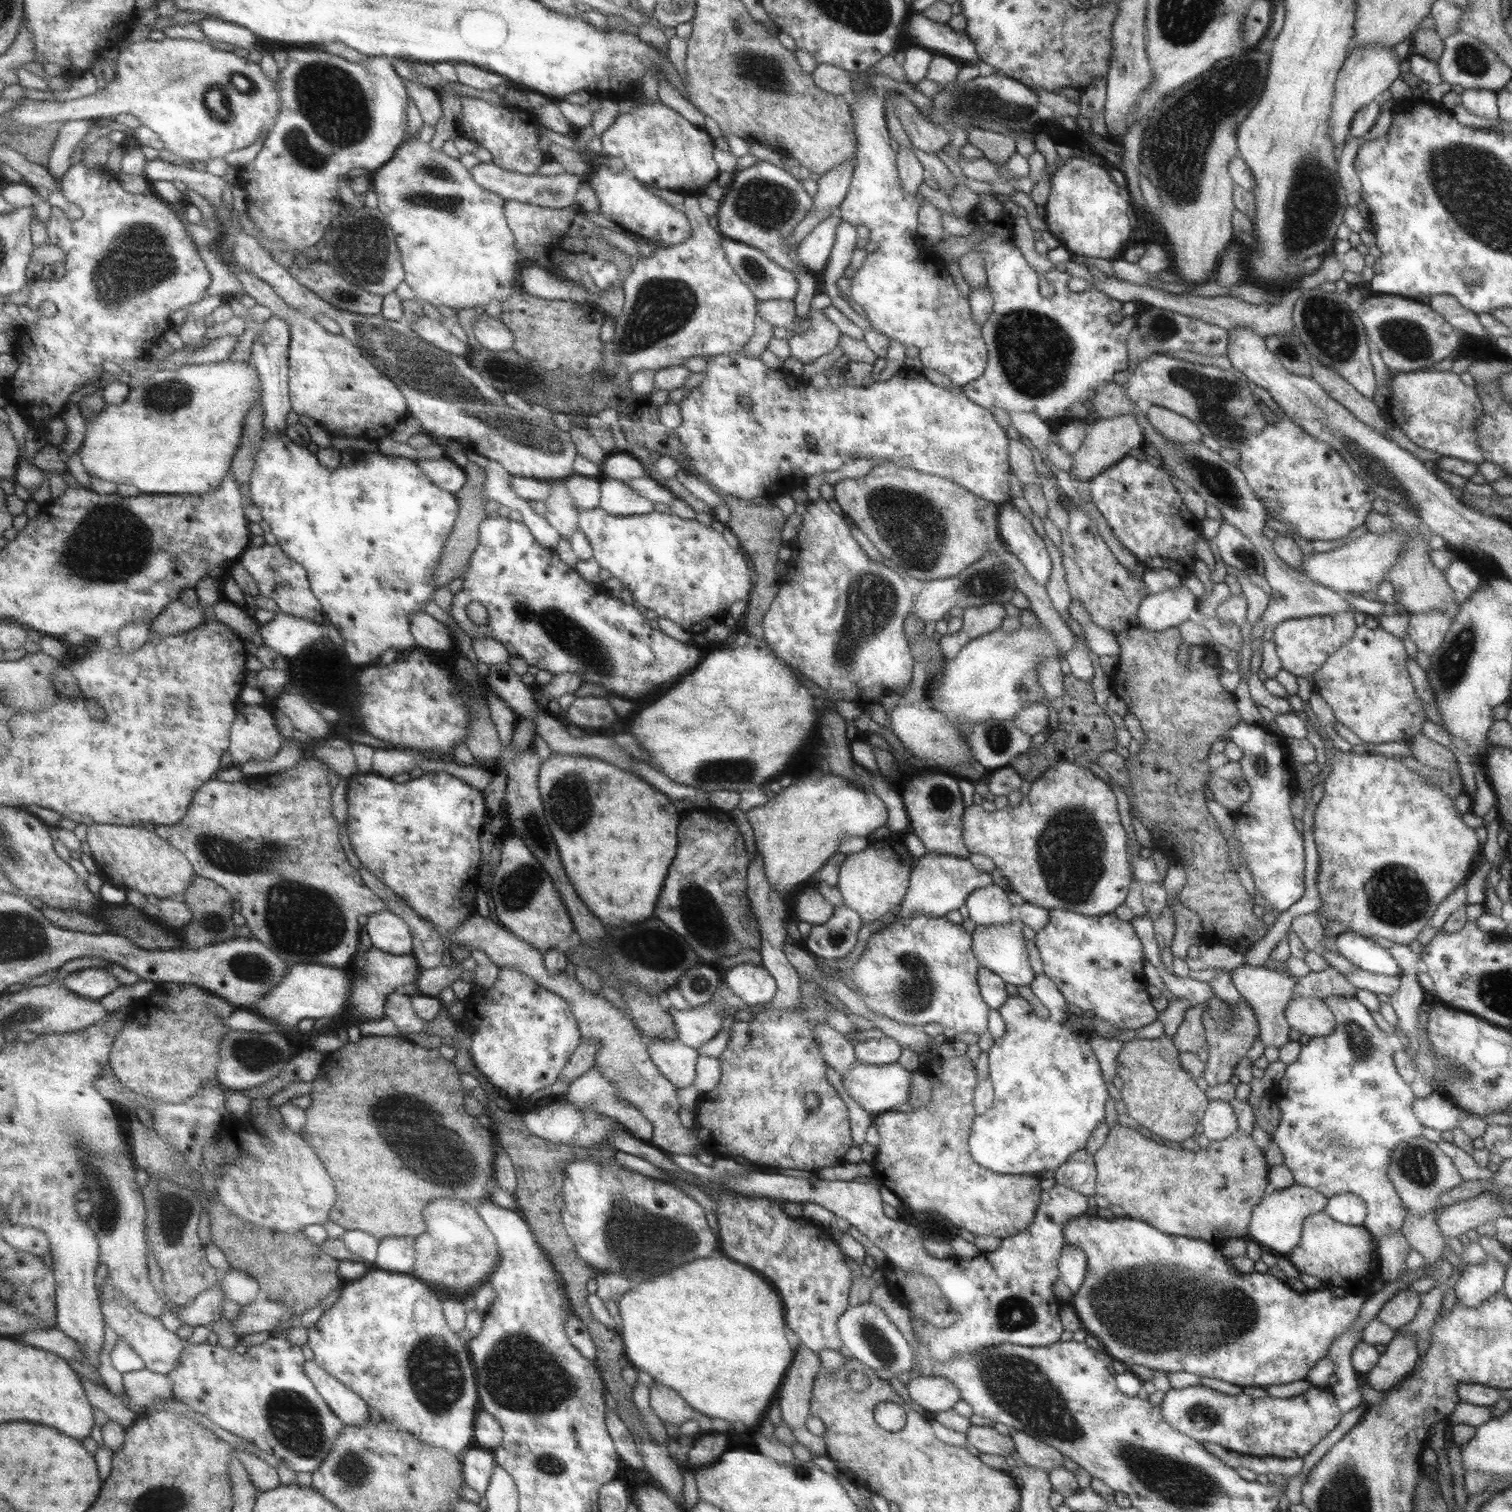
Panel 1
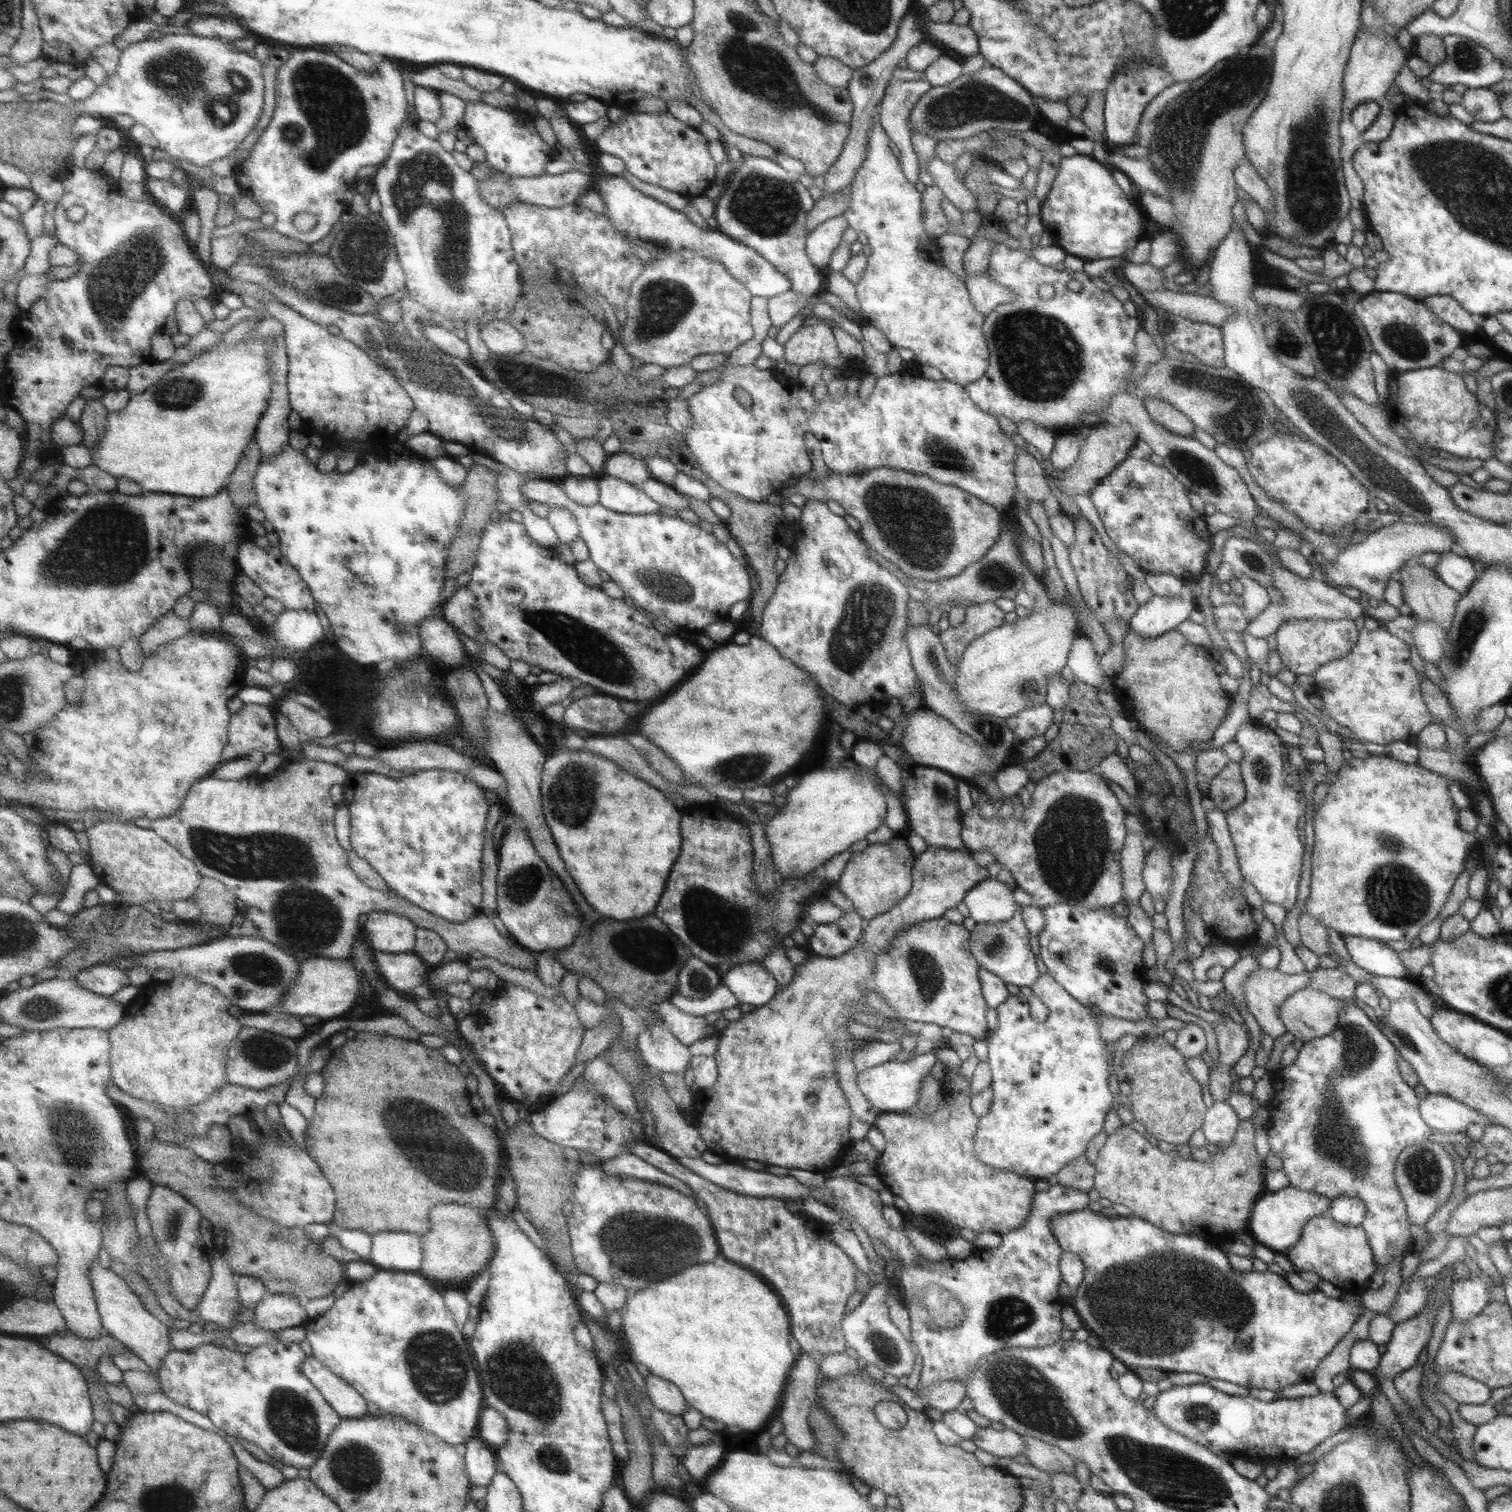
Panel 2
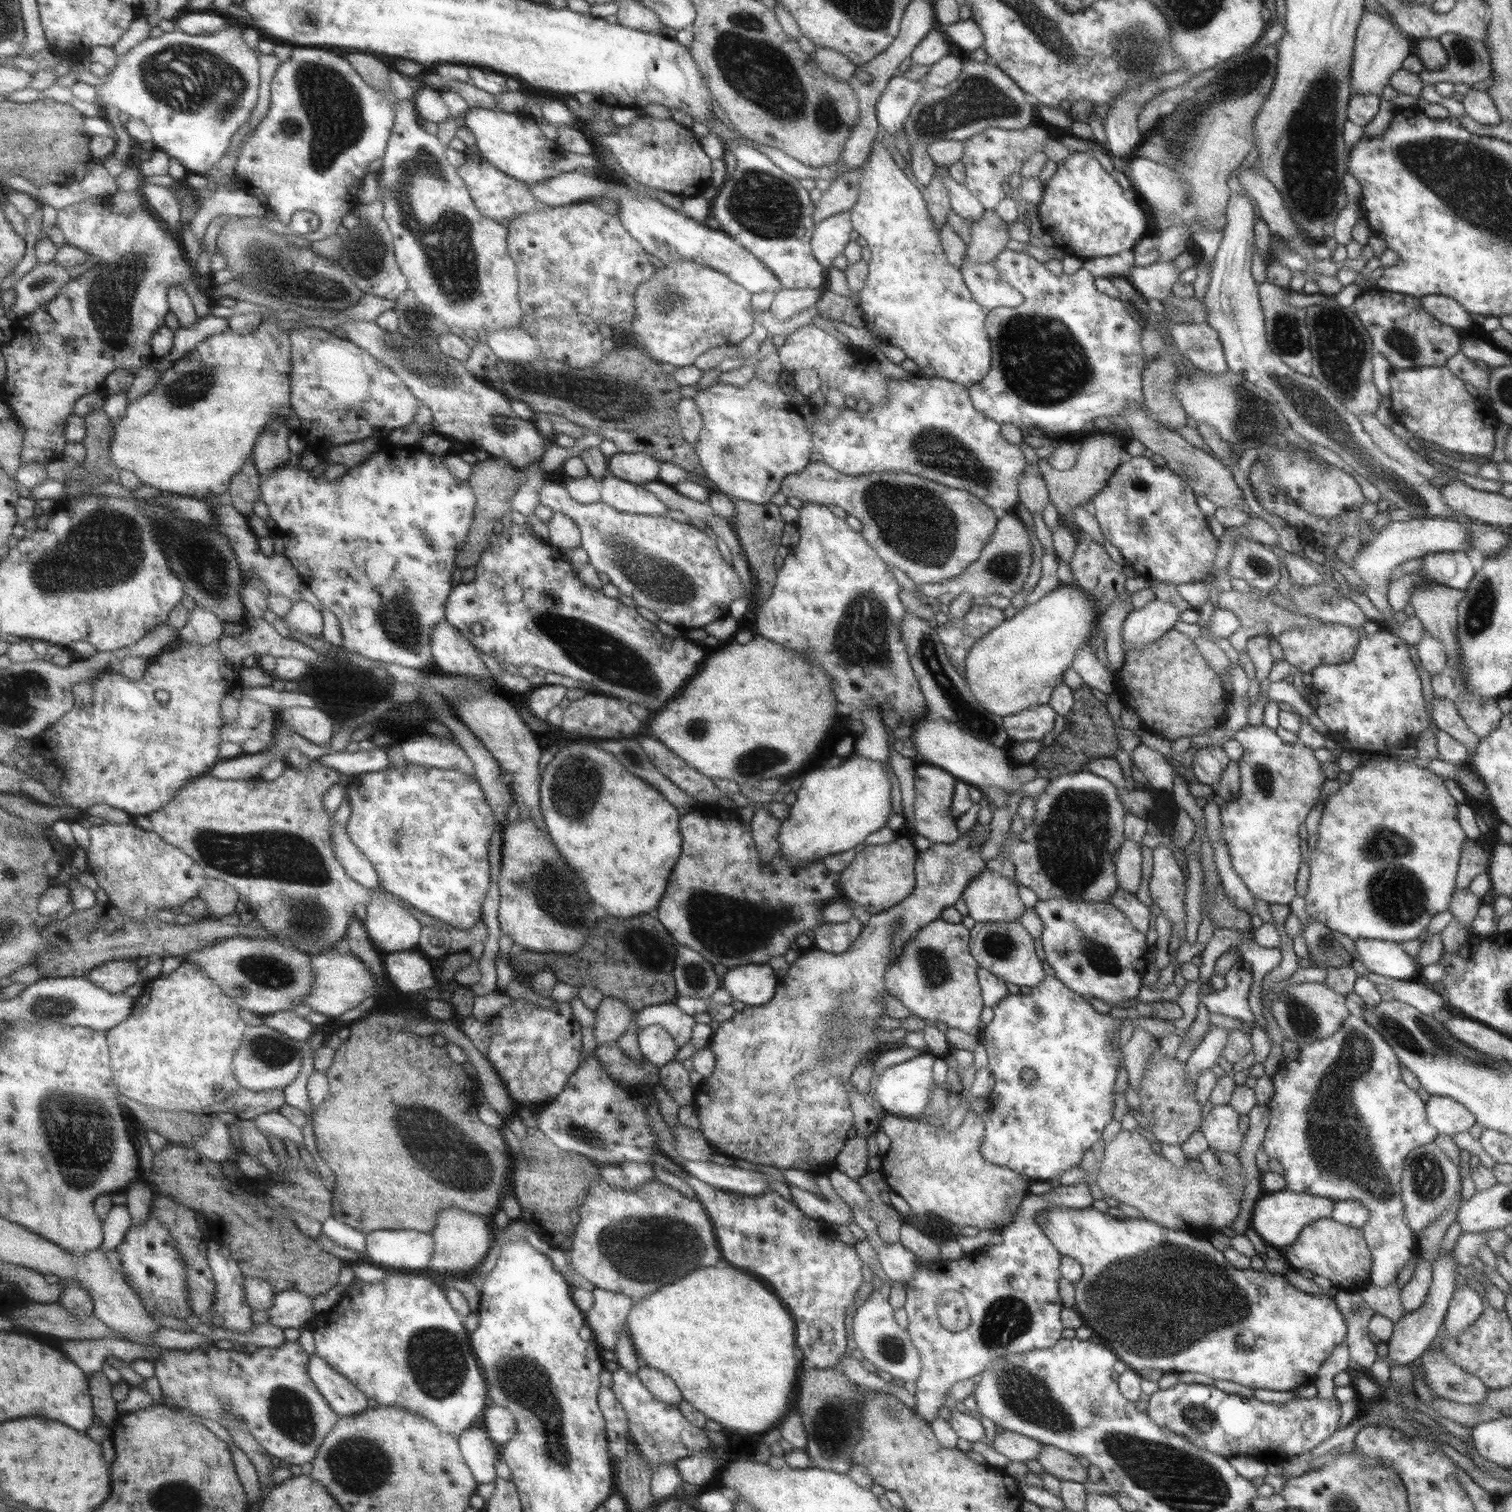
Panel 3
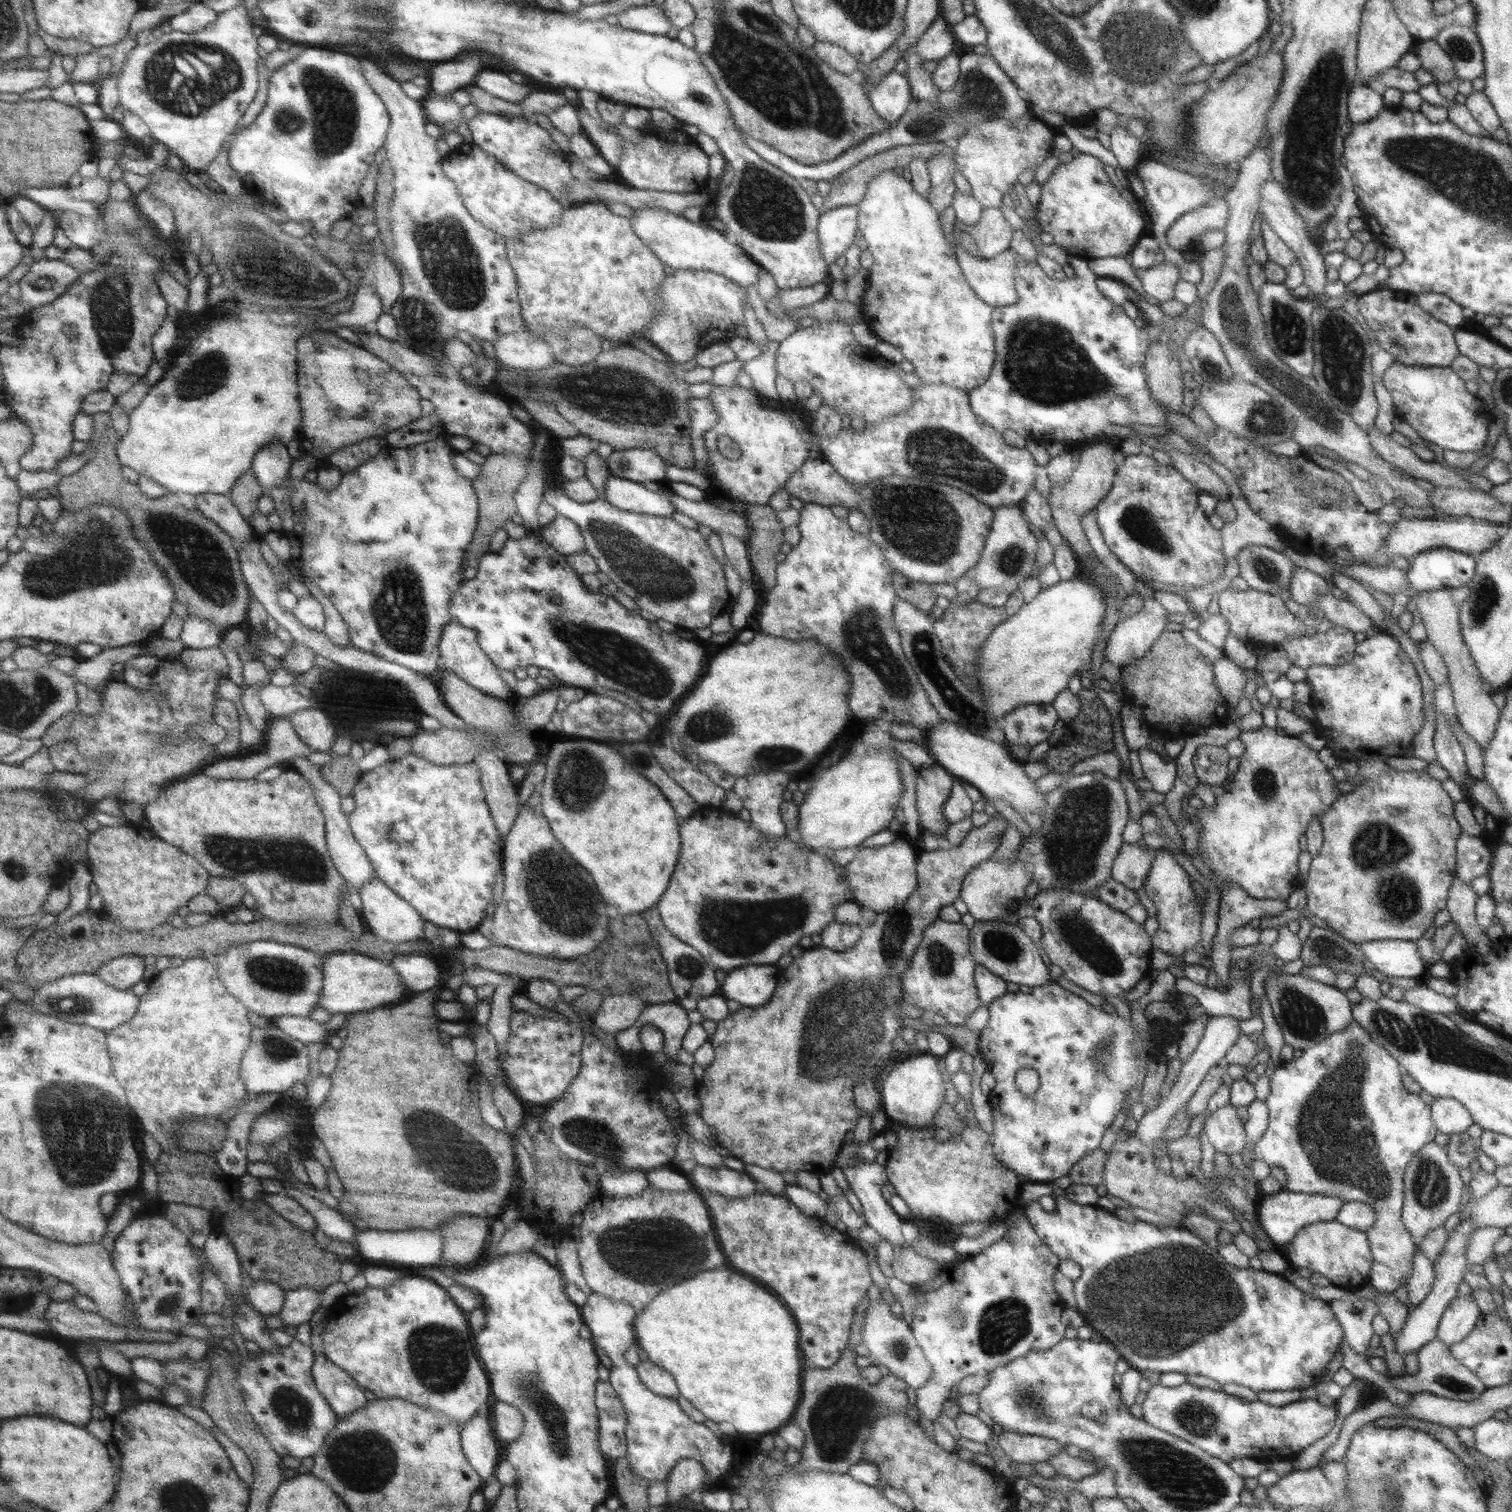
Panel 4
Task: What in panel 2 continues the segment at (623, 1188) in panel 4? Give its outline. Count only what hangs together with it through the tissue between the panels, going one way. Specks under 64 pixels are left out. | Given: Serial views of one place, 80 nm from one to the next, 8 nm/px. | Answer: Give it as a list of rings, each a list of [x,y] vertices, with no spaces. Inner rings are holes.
[[[632,1152],[619,1154],[616,1158],[602,1161],[600,1165],[608,1176],[621,1176],[621,1178],[635,1178],[636,1180],[662,1183],[678,1189],[692,1198],[698,1197],[685,1182],[666,1174],[666,1172],[652,1166],[652,1164],[648,1164],[648,1162]]]

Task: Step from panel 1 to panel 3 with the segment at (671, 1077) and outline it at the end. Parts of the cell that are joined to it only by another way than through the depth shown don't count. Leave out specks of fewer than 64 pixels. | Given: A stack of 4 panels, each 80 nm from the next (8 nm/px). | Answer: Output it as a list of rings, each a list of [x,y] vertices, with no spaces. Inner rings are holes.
[[[658,1024],[640,1031],[638,1042],[644,1058],[659,1067],[674,1061],[674,1055],[680,1049],[669,1032]]]

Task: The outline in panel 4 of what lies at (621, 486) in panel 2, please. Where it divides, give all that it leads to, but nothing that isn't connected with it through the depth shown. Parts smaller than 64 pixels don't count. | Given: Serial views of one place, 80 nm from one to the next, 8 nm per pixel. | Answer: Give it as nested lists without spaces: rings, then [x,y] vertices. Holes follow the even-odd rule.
[[[610,475],[605,486],[605,498],[620,510],[650,516],[672,517],[675,511],[666,493],[648,490],[642,483]]]

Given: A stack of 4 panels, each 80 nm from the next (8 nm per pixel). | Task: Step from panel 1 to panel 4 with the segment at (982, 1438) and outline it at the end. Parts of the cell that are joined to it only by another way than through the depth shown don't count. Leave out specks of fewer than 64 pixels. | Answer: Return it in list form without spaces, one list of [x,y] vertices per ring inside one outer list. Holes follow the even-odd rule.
[[[1008,1431],[997,1435],[1000,1448],[1010,1456],[1012,1461],[1022,1464],[1035,1465],[1037,1462],[1047,1462],[1059,1452],[1065,1452],[1067,1447],[1056,1439],[1043,1436]]]

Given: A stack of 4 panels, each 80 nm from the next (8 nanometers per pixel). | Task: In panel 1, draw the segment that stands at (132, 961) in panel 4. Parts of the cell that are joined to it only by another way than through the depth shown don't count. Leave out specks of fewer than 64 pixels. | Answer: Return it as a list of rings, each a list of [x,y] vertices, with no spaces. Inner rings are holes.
[[[104,967],[73,971],[63,982],[72,992],[90,1000],[103,1000],[106,996],[116,993],[123,985],[114,971]]]

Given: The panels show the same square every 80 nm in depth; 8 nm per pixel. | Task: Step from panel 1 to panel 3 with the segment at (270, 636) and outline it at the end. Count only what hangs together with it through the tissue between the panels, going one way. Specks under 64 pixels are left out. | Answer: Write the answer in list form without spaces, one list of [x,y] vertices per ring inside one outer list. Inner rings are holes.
[[[300,599],[294,605],[293,611],[286,616],[286,624],[291,635],[298,629],[308,635],[323,637],[326,626],[325,614],[317,605]]]

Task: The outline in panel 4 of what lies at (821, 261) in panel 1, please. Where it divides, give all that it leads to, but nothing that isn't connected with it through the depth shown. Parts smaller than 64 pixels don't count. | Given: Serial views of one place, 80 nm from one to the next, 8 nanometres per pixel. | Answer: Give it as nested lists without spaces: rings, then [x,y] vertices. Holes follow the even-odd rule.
[[[846,205],[824,211],[819,218],[820,250],[831,265],[855,244],[859,234],[859,206]]]

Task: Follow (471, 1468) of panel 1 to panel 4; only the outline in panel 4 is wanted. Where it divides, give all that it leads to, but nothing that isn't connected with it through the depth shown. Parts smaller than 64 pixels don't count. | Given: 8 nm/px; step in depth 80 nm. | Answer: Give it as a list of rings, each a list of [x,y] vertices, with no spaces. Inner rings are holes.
[[[476,1414],[474,1418],[464,1427],[463,1445],[466,1454],[468,1455],[468,1462],[478,1471],[480,1479],[489,1481],[494,1479],[494,1472],[496,1472],[496,1464],[500,1460],[500,1446],[498,1440],[494,1436],[494,1426],[490,1424],[489,1414]]]

